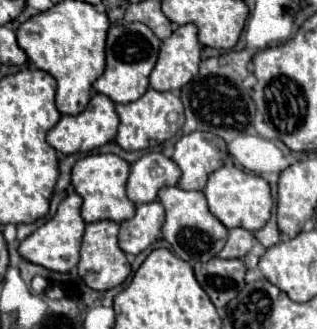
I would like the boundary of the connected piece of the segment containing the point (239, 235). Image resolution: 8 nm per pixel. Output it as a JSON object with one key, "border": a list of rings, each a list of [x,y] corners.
{"border":[[[237,227],[237,229],[231,229],[229,231],[229,239],[223,247],[223,251],[219,253],[221,259],[243,259],[251,247],[255,245],[255,233],[253,231],[247,231],[243,227]]]}

